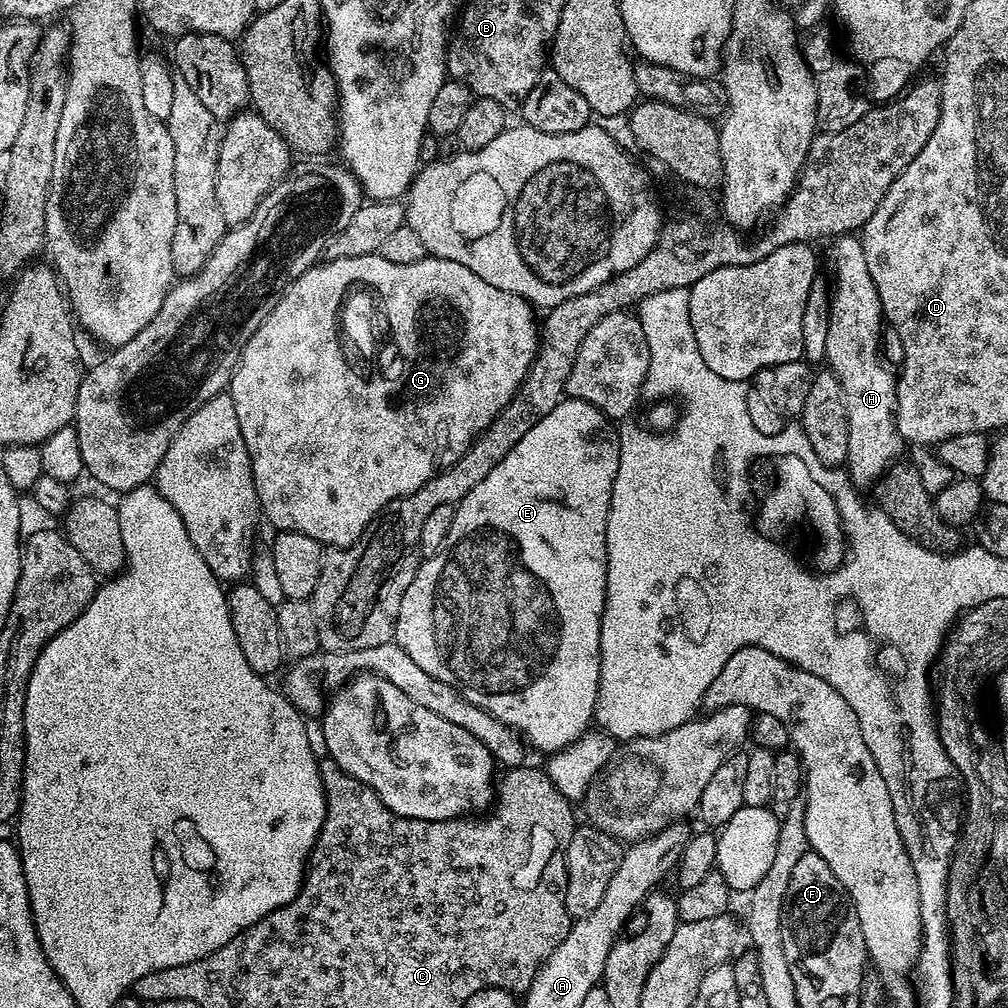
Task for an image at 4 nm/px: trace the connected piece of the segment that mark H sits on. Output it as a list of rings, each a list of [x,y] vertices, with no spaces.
[[[856,234],[835,237],[832,248],[832,264],[836,267],[836,284],[831,285],[830,331],[826,338],[826,360],[830,371],[842,382],[842,394],[846,398],[846,418],[850,430],[846,471],[857,489],[871,489],[884,475],[889,464],[897,459],[902,447],[900,432],[896,429],[896,382],[897,377],[880,361],[880,331],[886,328],[886,317],[874,278],[870,278],[870,266],[866,266],[866,250],[863,239]]]

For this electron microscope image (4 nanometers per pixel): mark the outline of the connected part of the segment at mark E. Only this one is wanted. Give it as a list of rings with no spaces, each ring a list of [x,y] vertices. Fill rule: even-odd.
[[[571,398],[561,400],[558,406],[554,406],[554,410],[550,410],[550,414],[546,414],[546,418],[542,418],[542,422],[530,426],[530,430],[526,430],[526,434],[522,434],[522,442],[518,442],[518,446],[514,446],[514,450],[510,450],[510,454],[506,454],[506,458],[502,458],[502,462],[498,462],[494,466],[494,470],[490,470],[490,474],[486,474],[486,478],[482,478],[482,482],[478,482],[478,486],[474,486],[474,490],[470,490],[458,501],[454,514],[454,526],[450,526],[450,534],[446,538],[444,547],[427,557],[416,569],[414,582],[410,582],[410,586],[406,586],[406,594],[402,594],[402,607],[398,609],[395,643],[400,644],[402,650],[406,650],[406,654],[410,654],[410,658],[414,658],[414,662],[418,662],[418,666],[422,666],[422,670],[426,670],[426,674],[430,674],[434,678],[438,678],[438,682],[446,682],[451,688],[462,692],[467,700],[474,702],[474,706],[482,706],[482,710],[494,714],[494,718],[498,718],[506,726],[510,726],[513,732],[523,737],[531,747],[533,744],[538,751],[544,752],[543,754],[561,752],[563,748],[569,748],[579,736],[583,736],[585,732],[589,731],[596,715],[596,695],[600,689],[600,627],[606,602],[606,574],[608,573],[606,522],[610,510],[610,498],[614,490],[614,478],[618,474],[618,462],[620,461],[620,437],[617,429],[615,427],[612,429],[612,427],[614,427],[613,421],[594,406],[590,406],[590,402]]]

